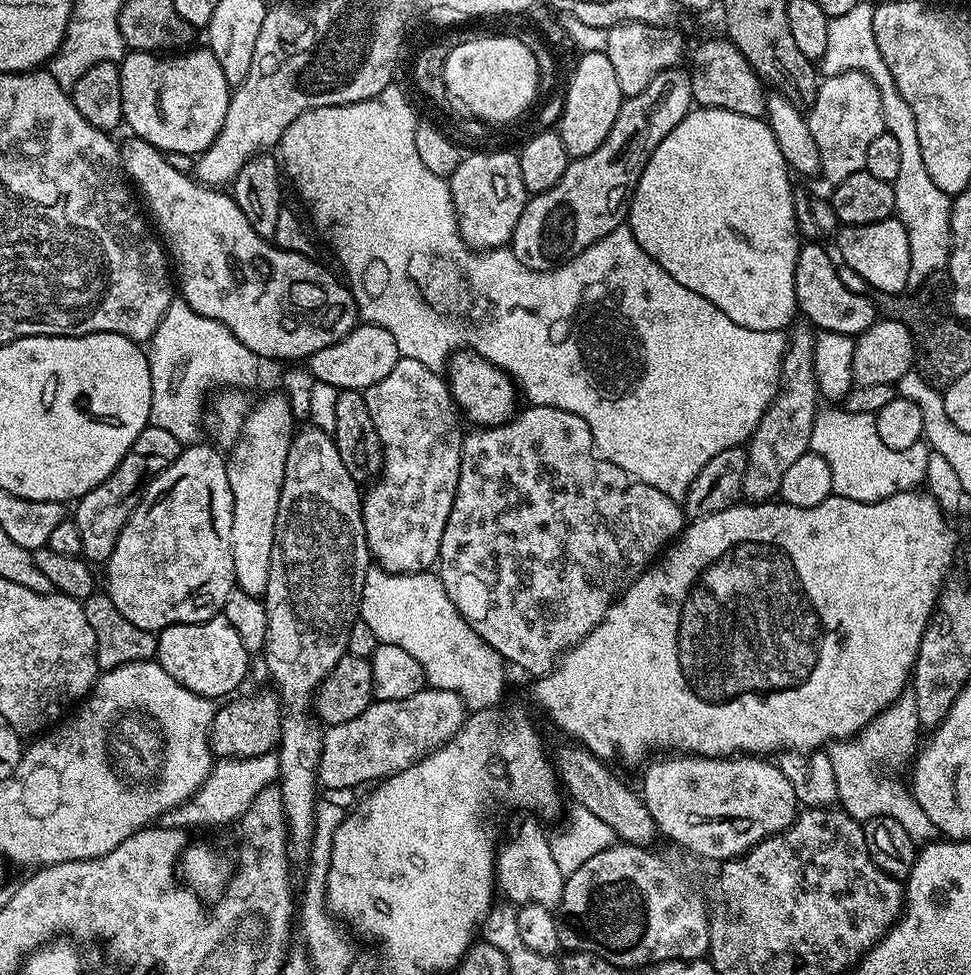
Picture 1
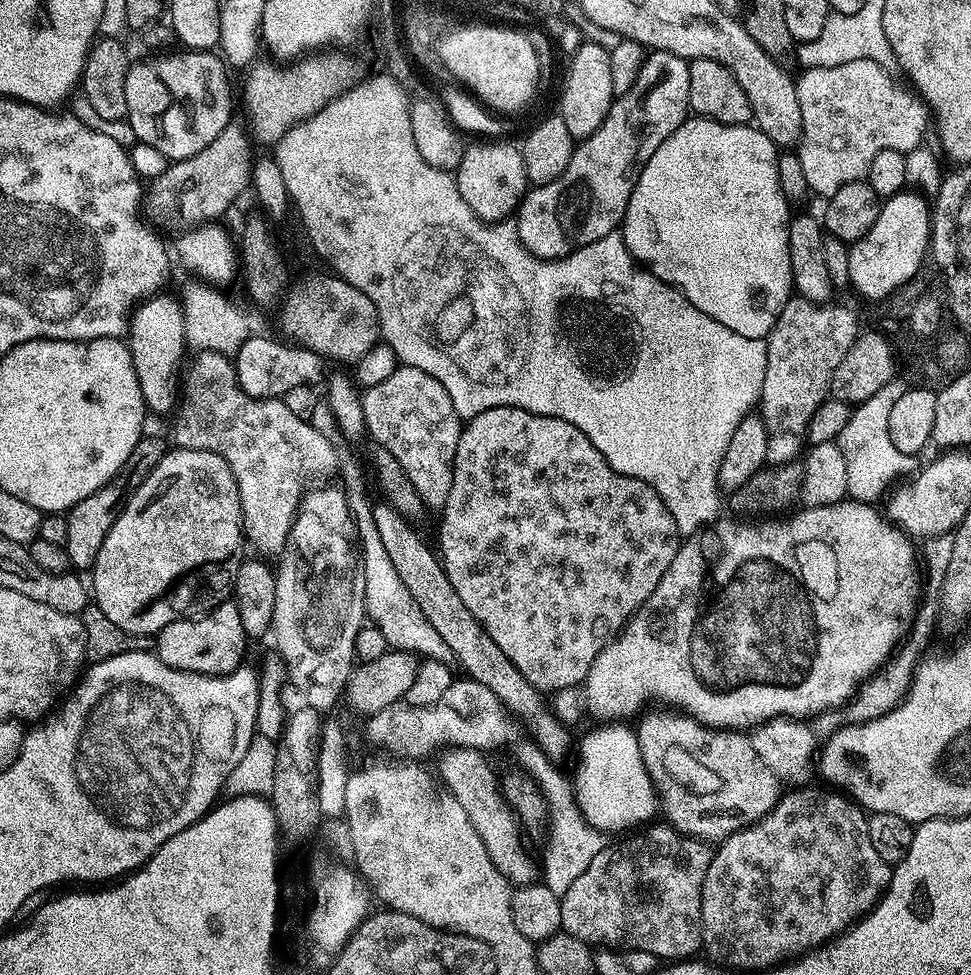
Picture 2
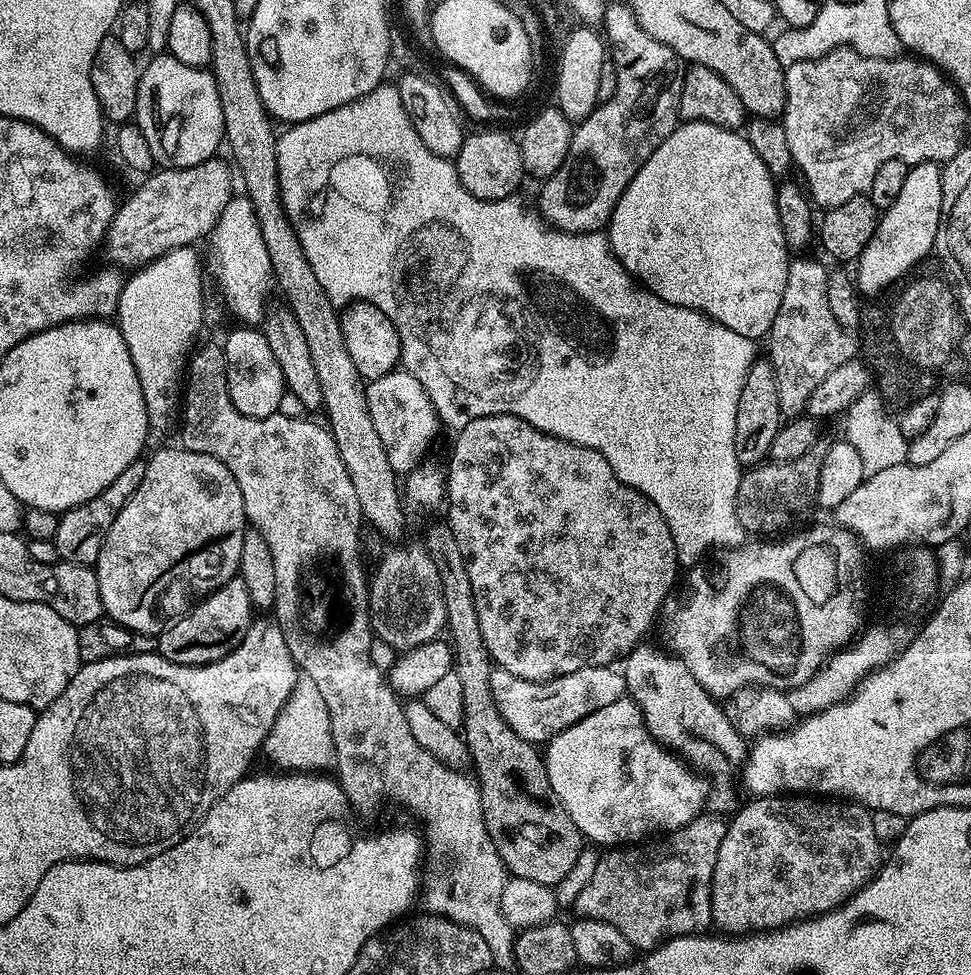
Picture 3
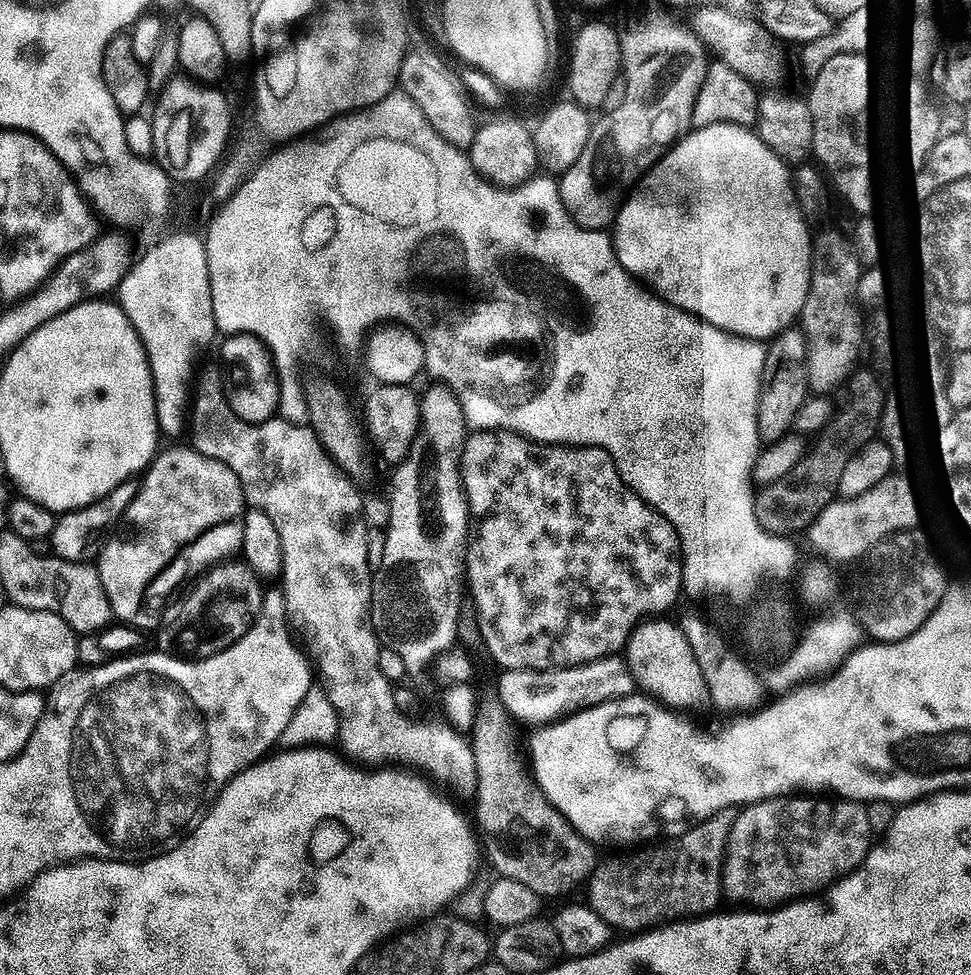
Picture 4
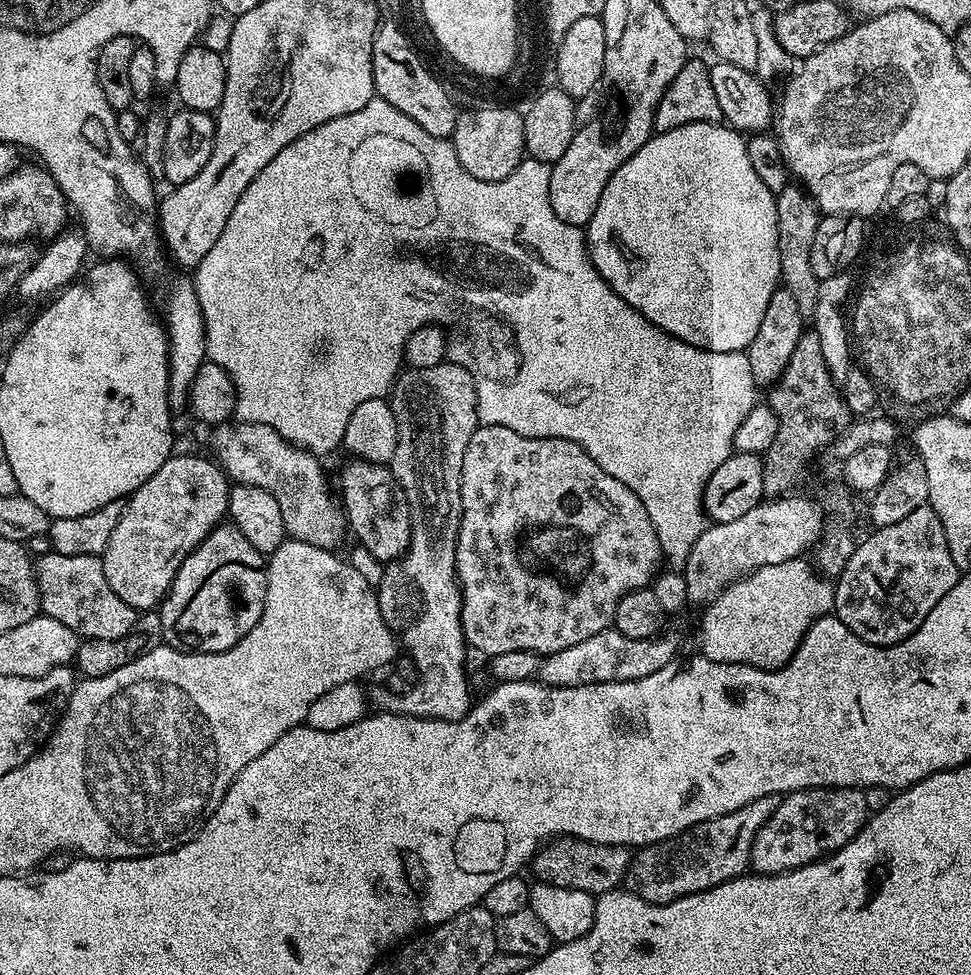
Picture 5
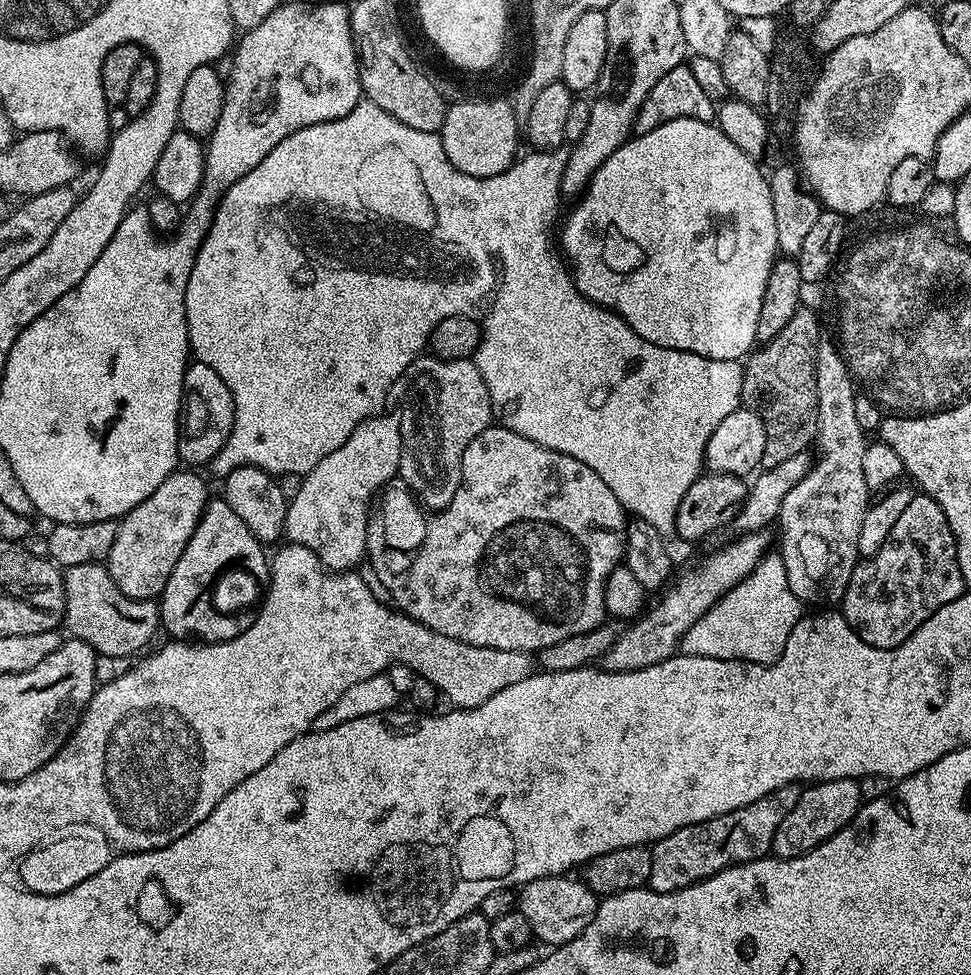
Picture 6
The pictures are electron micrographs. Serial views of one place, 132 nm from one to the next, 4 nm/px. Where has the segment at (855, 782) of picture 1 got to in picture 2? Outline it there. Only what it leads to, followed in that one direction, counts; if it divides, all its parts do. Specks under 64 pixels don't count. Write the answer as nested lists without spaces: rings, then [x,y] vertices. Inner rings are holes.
[[[951,532],[923,539],[921,543],[923,546],[920,546],[920,558],[923,567],[924,564],[926,566],[927,578],[924,578],[925,592],[917,607],[916,615],[913,617],[912,627],[909,628],[908,635],[886,665],[876,672],[871,679],[864,681],[860,685],[859,691],[853,696],[852,700],[841,708],[821,712],[811,719],[810,727],[814,730],[814,736],[818,742],[830,739],[840,728],[855,726],[868,720],[877,720],[880,717],[884,717],[893,709],[896,709],[901,701],[904,700],[909,689],[912,687],[915,672],[925,655],[923,652],[927,648],[932,636],[932,627],[938,624],[938,598],[936,593],[940,588],[942,580],[944,580],[944,574],[946,574],[949,561],[951,561],[954,538],[955,536]]]

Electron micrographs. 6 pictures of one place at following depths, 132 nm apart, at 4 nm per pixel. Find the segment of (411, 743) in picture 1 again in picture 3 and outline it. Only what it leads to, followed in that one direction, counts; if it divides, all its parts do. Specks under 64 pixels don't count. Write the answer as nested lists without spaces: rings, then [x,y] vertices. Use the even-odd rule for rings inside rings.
[[[496,666],[492,669],[490,686],[492,687],[492,698],[502,714],[502,718],[510,726],[510,730],[514,730],[514,734],[518,734],[518,738],[529,740],[530,743],[537,746],[547,745],[548,741],[554,739],[558,734],[562,734],[562,730],[574,726],[578,722],[582,722],[582,718],[594,714],[594,710],[602,710],[602,706],[611,706],[612,703],[625,699],[626,696],[624,673],[612,666],[586,666],[582,670],[574,670],[574,674],[555,676],[553,680],[542,681],[523,680],[510,674],[504,668]]]

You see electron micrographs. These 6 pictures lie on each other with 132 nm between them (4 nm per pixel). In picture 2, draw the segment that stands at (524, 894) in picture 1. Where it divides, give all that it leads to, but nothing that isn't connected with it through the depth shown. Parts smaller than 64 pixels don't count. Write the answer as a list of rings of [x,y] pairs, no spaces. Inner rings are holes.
[[[454,748],[447,749],[441,755],[440,762],[440,776],[439,779],[452,796],[455,801],[462,806],[462,810],[466,812],[466,816],[470,818],[471,825],[474,830],[477,830],[479,837],[482,838],[482,844],[486,848],[486,852],[490,855],[490,860],[495,868],[509,880],[509,883],[515,887],[524,887],[528,884],[535,883],[540,876],[540,866],[532,858],[531,854],[526,851],[526,846],[522,840],[520,822],[516,818],[517,812],[508,802],[507,797],[504,796],[501,790],[501,781],[499,775],[496,776],[493,768],[487,761],[487,755],[483,752],[477,751],[476,748]]]

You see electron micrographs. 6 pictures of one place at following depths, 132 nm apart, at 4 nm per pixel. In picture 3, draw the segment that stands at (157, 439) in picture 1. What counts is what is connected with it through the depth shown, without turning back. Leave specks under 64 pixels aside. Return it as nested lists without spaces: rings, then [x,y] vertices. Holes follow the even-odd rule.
[[[143,459],[130,462],[130,466],[126,466],[126,470],[122,470],[122,474],[118,474],[118,478],[114,478],[114,482],[110,482],[110,486],[106,486],[106,490],[102,490],[102,494],[68,509],[60,516],[55,542],[63,563],[95,565],[100,547],[104,544],[110,526],[114,526],[118,514],[122,514],[122,506],[126,506],[126,502],[130,502],[134,490],[138,490],[138,486],[142,486],[142,478],[145,474],[146,463]]]

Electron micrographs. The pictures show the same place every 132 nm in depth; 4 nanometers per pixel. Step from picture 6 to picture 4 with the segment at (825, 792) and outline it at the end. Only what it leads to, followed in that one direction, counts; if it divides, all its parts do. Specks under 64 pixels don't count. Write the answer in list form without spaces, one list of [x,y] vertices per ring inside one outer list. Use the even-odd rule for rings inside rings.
[[[789,794],[759,800],[737,813],[728,855],[724,857],[723,895],[732,900],[749,900],[752,906],[779,906],[823,893],[829,884],[859,868],[873,843],[870,818],[866,818],[866,807],[861,801],[829,798],[824,794]]]

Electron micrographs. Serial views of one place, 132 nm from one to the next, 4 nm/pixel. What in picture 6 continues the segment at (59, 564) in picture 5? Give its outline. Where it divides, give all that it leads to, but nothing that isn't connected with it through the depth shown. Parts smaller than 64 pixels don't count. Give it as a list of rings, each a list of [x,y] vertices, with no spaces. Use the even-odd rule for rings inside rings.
[[[103,563],[83,564],[82,566],[70,566],[63,569],[64,589],[66,590],[66,610],[64,611],[63,627],[68,628],[69,637],[86,642],[101,656],[130,656],[135,657],[136,652],[143,653],[152,635],[161,631],[160,605],[156,600],[135,600],[122,590],[110,578],[107,567]]]

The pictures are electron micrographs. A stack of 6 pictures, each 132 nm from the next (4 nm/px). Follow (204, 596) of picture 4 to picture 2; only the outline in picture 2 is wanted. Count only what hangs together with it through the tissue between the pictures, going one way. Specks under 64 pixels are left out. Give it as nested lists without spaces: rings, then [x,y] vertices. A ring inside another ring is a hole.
[[[235,602],[222,603],[203,616],[170,622],[155,637],[155,655],[174,670],[197,672],[203,676],[227,676],[241,667],[243,661],[240,659],[244,656],[246,637]]]

